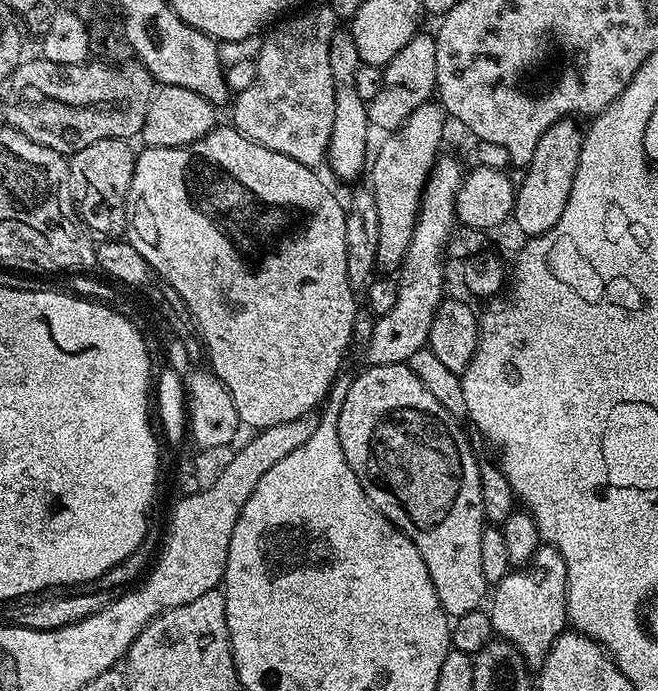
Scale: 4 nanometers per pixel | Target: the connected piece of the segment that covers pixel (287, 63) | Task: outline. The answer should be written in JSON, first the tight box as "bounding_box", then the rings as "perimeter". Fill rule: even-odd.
{"bounding_box":[231,6,338,170],"perimeter":[[[327,6],[299,12],[292,14],[297,16],[289,15],[283,22],[277,23],[261,39],[260,53],[255,59],[254,82],[250,90],[242,90],[235,97],[231,123],[243,136],[248,136],[270,150],[278,150],[278,154],[286,154],[286,158],[294,158],[294,162],[302,162],[302,166],[316,170],[321,167],[319,164],[323,165],[327,161],[330,134],[334,130],[336,91],[334,78],[330,74],[330,38],[338,31],[338,18],[334,10]]]}

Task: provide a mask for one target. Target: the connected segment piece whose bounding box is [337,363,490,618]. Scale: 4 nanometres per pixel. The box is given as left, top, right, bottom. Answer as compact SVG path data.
M407 363L391 364L390 366L373 364L365 367L365 369L365 372L360 377L355 377L352 380L349 393L346 394L346 400L342 405L341 414L338 415L338 442L342 442L342 454L346 454L346 462L350 462L350 470L354 470L362 490L366 494L366 498L370 498L370 502L377 510L399 532L406 534L406 538L410 538L410 542L414 542L418 554L422 554L422 562L426 562L426 570L434 582L434 590L438 594L438 602L445 614L449 618L455 618L462 614L470 614L477 611L483 605L480 604L483 600L485 603L486 597L490 592L490 585L486 582L486 574L482 574L482 534L486 527L486 521L482 510L481 465L479 463L476 464L476 456L472 453L472 444L468 441L467 434L460 429L460 426L462 426L461 421L452 417L445 406L442 406L437 398L434 398L430 390L426 390L426 386L422 382L418 382L418 378L408 369Z

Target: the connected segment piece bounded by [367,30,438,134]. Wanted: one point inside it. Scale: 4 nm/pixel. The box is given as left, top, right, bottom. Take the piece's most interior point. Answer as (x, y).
(409, 81)

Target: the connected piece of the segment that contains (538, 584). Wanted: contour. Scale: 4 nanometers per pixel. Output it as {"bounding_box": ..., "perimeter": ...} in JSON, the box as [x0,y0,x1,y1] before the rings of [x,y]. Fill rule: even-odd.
{"bounding_box":[490,546,568,666],"perimeter":[[[541,546],[533,554],[531,564],[509,571],[502,582],[494,585],[490,596],[493,633],[501,640],[510,641],[529,666],[543,664],[568,624],[567,589],[566,562],[562,562],[562,554],[551,546]]]}

